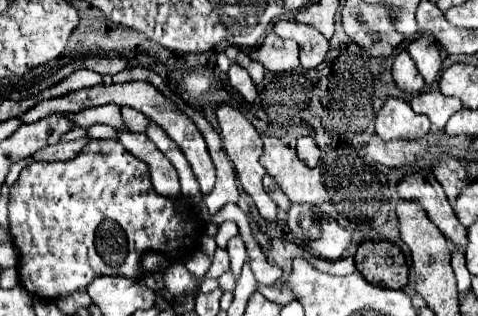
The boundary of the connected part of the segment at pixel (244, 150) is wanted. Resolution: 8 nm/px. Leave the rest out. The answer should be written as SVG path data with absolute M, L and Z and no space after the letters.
M219 105L217 107L217 121L219 121L219 133L221 133L221 141L223 141L223 149L225 153L229 155L231 163L235 165L235 171L237 171L237 179L241 183L241 187L251 195L253 203L255 203L255 209L259 211L259 215L267 221L267 223L277 223L277 205L269 199L269 195L265 193L263 185L261 185L261 179L265 175L265 169L263 165L259 163L259 157L263 153L263 141L261 141L261 135L255 131L255 127L237 111L233 109L231 105Z

